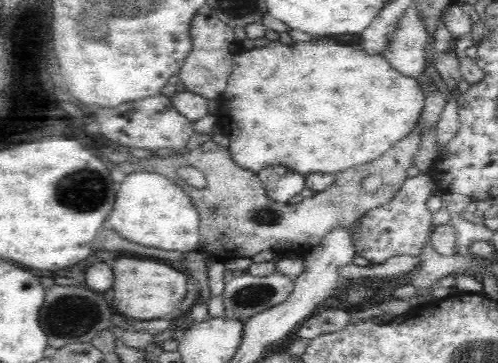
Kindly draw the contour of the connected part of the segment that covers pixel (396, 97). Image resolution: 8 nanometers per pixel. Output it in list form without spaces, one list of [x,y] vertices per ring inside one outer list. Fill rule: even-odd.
[[[313,39],[313,41],[293,41],[291,44],[281,43],[281,41],[269,41],[263,47],[254,47],[249,51],[243,50],[234,56],[234,67],[226,90],[219,96],[219,110],[215,113],[217,125],[221,128],[221,133],[229,137],[232,158],[237,165],[251,171],[259,171],[265,165],[271,163],[282,163],[296,169],[303,175],[311,171],[323,171],[337,173],[347,167],[367,164],[373,159],[383,155],[391,146],[399,141],[406,139],[418,127],[418,121],[421,117],[425,105],[425,91],[423,82],[420,78],[405,74],[401,70],[393,67],[389,60],[382,54],[371,54],[366,47],[355,47],[355,45],[345,45],[335,39]]]

